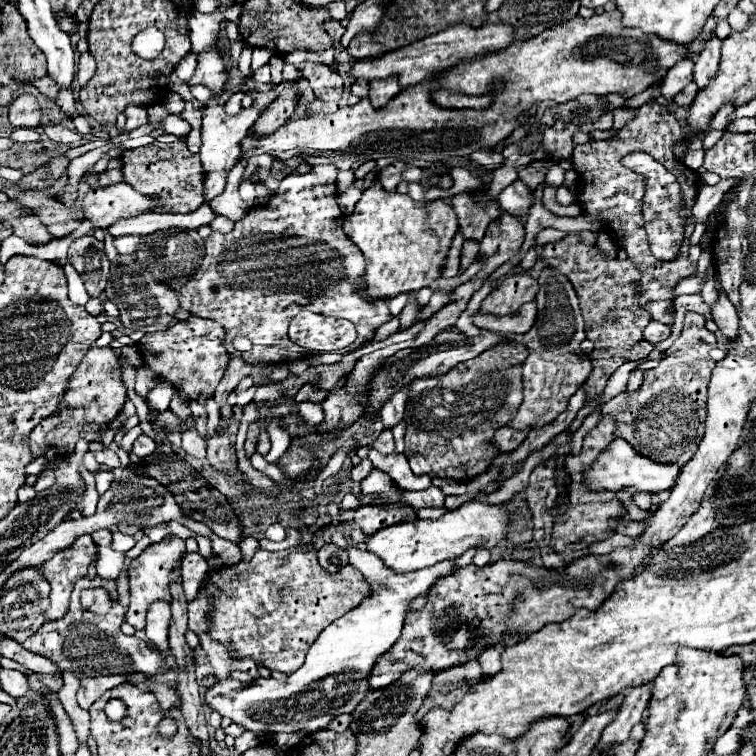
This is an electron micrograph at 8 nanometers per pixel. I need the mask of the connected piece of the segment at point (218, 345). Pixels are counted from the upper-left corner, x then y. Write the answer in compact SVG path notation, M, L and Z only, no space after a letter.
M189 317L187 321L177 321L173 327L161 333L147 333L139 343L139 351L147 367L165 381L169 381L183 397L205 401L199 397L213 395L223 369L227 367L229 353L223 347L223 327L211 319Z

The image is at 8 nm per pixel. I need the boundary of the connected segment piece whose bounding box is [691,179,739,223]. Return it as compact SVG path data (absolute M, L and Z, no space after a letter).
M739 179L719 181L719 183L713 185L713 187L709 187L709 185L701 185L699 195L697 195L697 199L695 199L695 205L693 205L693 209L691 209L691 217L693 217L695 221L703 221L703 223L707 223L711 211L721 203L723 195L725 195L735 183L739 183Z

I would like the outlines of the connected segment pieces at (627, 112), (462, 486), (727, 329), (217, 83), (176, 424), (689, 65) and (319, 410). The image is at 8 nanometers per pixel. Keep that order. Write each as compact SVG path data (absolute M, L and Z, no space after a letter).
M623 107L614 110L614 122L612 129L619 130L629 123L636 115L638 109L624 109Z
M433 479L433 485L437 485L445 495L465 495L467 493L467 483L463 481L453 481L453 479Z
M721 291L721 297L717 301L717 305L711 309L713 311L713 321L717 323L719 331L723 333L723 337L731 343L737 339L737 331L739 331L739 317L735 307L731 305L731 301L727 299L727 295Z
M213 45L211 49L203 51L199 55L199 65L195 75L188 81L190 87L194 85L207 85L213 93L221 93L223 85L227 81L227 67L223 65L221 55L217 53L217 47Z
M165 409L165 411L151 411L149 423L155 425L157 429L165 431L165 433L171 433L171 431L183 433L183 431L187 431L187 429L195 429L193 417L189 417L187 421L181 421L171 409Z
M681 59L679 63L675 63L675 67L671 67L671 71L667 71L667 75L663 77L661 83L661 93L665 95L667 101L671 101L687 83L693 81L693 61L691 59Z
M301 401L299 403L299 415L303 421L309 425L319 425L323 421L323 407L321 403L311 403L311 401Z

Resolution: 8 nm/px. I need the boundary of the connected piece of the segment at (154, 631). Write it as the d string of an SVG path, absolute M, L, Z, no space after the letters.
M155 601L149 607L147 613L147 625L145 625L145 637L155 643L157 651L161 655L169 655L169 623L171 623L171 607L165 601Z

